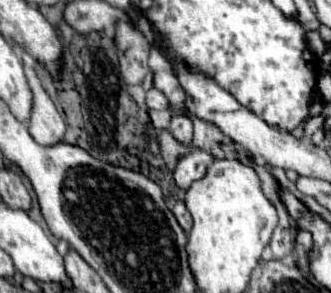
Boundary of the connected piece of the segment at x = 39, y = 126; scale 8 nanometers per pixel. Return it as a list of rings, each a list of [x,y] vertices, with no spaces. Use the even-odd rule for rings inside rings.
[[[21,52],[19,56],[23,60],[27,84],[29,84],[31,92],[33,92],[33,108],[31,108],[31,118],[29,118],[29,124],[27,124],[29,132],[43,146],[55,144],[55,142],[63,140],[65,122],[63,122],[61,114],[57,112],[55,104],[51,102],[49,94],[41,86],[41,80],[39,80],[39,76],[35,72],[37,62],[27,52]]]

